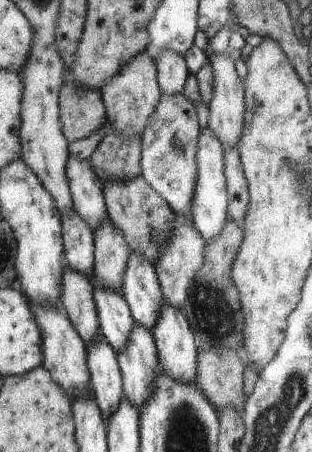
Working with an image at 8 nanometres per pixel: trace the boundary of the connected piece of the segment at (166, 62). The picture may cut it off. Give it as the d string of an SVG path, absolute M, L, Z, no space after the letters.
M169 51L156 60L159 70L159 85L163 95L181 94L185 81L190 76L185 59L176 52Z

